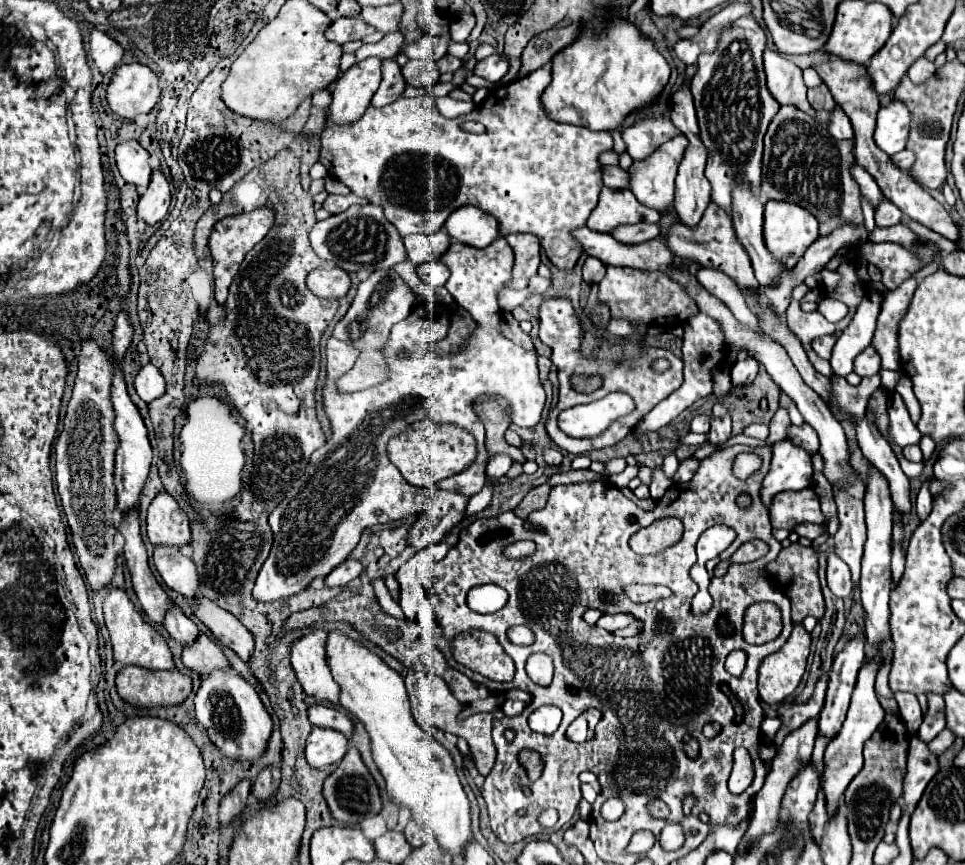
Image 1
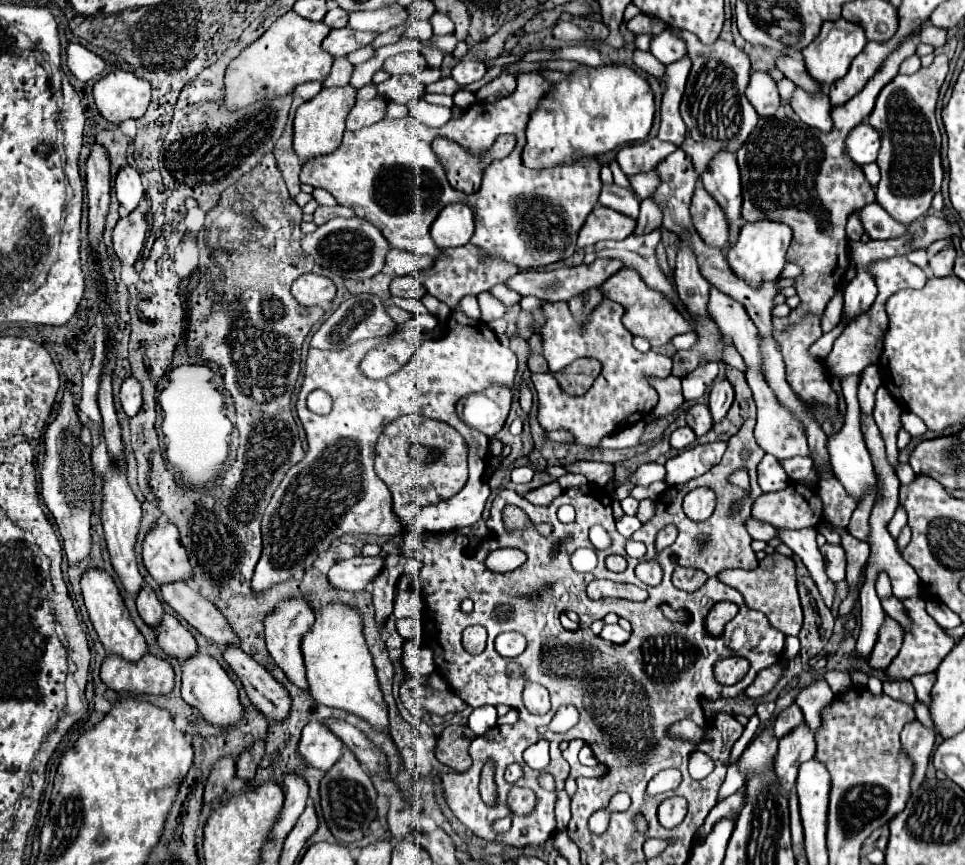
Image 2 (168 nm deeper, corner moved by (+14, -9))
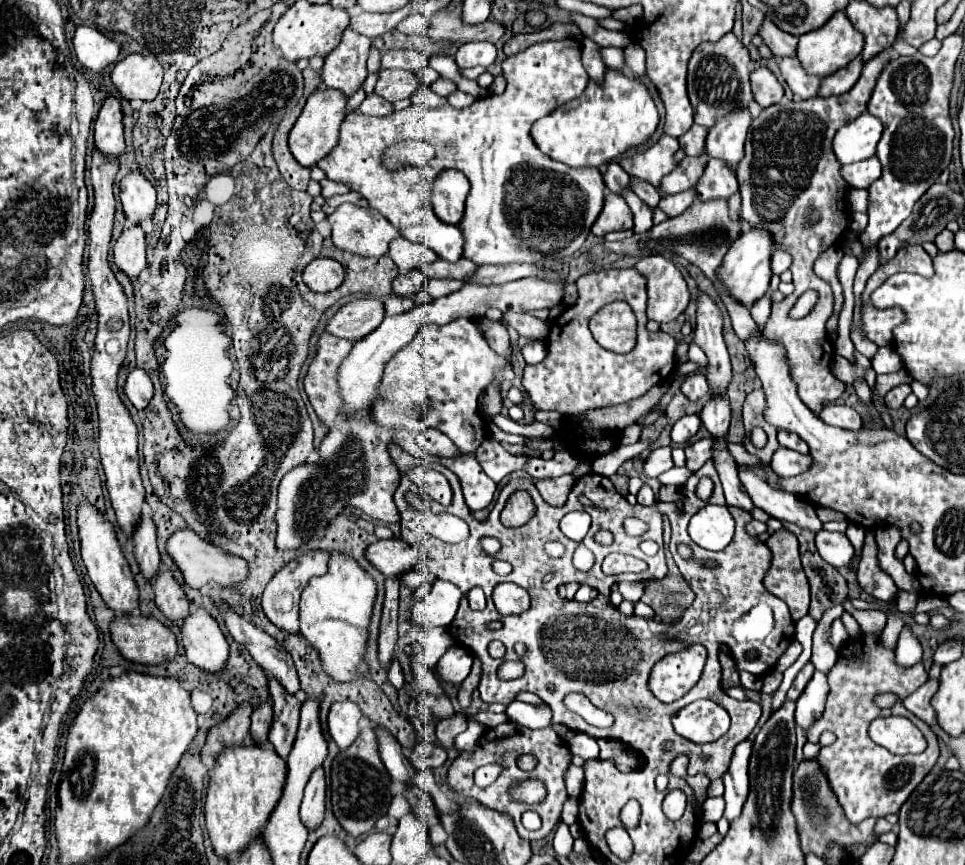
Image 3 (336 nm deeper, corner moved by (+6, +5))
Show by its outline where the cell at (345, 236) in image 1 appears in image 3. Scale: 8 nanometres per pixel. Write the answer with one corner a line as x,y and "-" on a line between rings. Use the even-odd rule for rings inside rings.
345,203
333,215
329,215
327,219
333,227
333,235
331,235
333,243
343,251
359,253
363,257
381,257
381,255
385,255
387,249
389,249
389,243
401,235
379,211
375,211
371,207
357,207
357,205

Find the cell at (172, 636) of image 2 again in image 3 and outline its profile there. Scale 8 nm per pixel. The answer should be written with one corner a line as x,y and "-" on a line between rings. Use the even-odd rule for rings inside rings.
161,567
157,571
153,589
155,589
155,603
163,611
163,615
173,623
181,623
189,613
189,599
185,597
185,591
175,581
169,569

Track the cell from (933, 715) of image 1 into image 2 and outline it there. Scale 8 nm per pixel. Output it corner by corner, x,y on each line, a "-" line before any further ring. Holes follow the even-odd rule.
899,681
899,683
883,683
883,691
885,695
889,695
891,699
901,699
903,703
909,703
911,707
915,705
917,697
913,691
911,681

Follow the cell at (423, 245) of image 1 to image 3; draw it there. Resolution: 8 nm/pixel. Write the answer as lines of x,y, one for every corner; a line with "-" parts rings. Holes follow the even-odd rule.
403,237
395,239
391,245
389,245
389,257
393,259
393,263
399,267
399,269
405,269
405,271
411,271
411,269
425,269
429,267
433,261
437,261
437,255
423,247
423,245
417,245
413,241
407,241

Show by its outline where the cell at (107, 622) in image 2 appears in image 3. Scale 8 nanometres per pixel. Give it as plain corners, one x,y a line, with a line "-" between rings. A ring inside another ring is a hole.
81,501
77,507
77,527
81,541
81,559
87,567
87,575
91,577
95,589
101,593
103,601
119,615
119,613
137,613
137,585
133,581
133,573
129,569
127,559
121,553
115,527
105,519
105,515
89,501

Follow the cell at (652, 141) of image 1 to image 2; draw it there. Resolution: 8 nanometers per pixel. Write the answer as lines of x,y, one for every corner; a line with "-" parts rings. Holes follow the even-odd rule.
657,137
645,139
645,143
633,143
625,145
617,151
617,163
625,171
625,175
641,173
653,169
661,159
665,159
669,153
673,153
677,147
669,141
661,141

